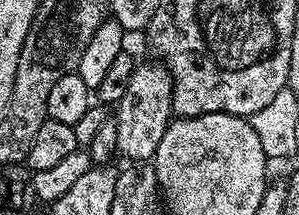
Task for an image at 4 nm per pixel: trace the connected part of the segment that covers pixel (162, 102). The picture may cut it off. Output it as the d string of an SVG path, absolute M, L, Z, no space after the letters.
M160 60L153 62L138 61L131 72L131 81L127 84L127 92L123 92L123 100L115 104L115 132L119 136L118 155L133 164L148 163L159 148L159 140L163 140L163 132L167 132L173 113L173 78L169 68Z

